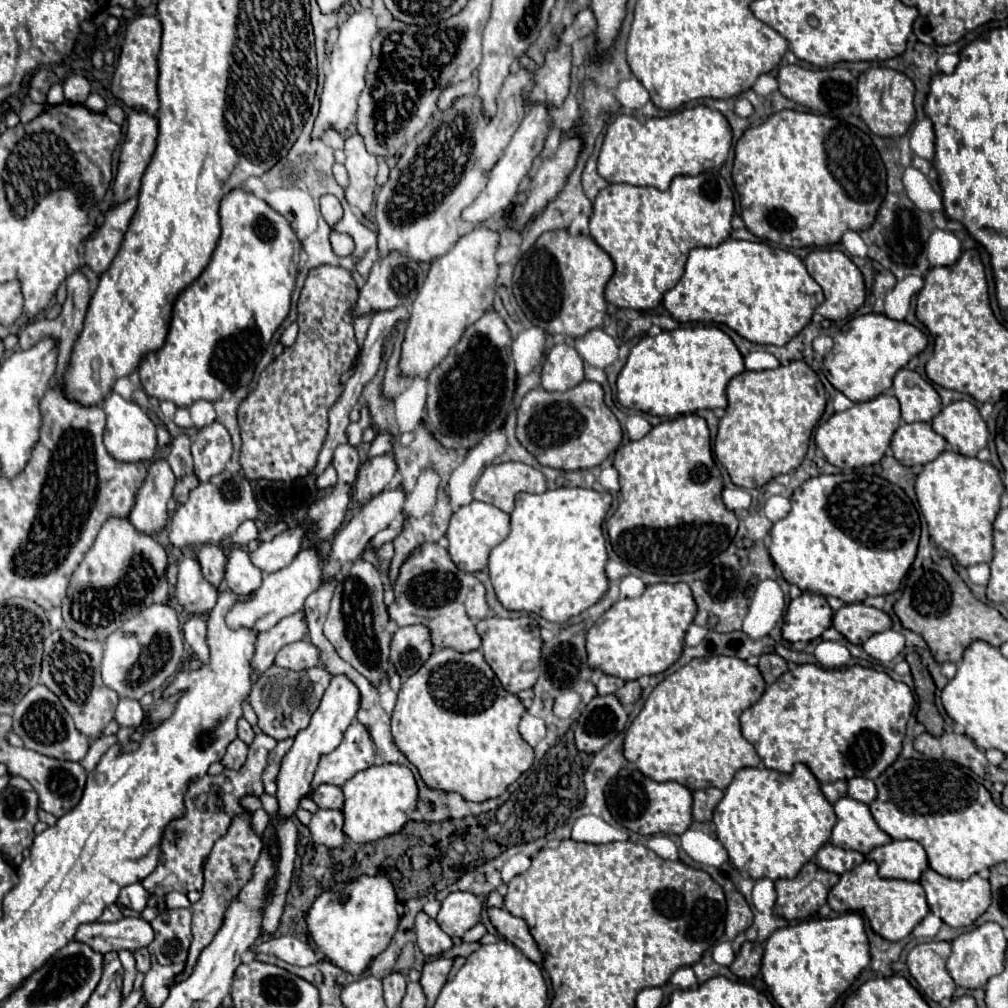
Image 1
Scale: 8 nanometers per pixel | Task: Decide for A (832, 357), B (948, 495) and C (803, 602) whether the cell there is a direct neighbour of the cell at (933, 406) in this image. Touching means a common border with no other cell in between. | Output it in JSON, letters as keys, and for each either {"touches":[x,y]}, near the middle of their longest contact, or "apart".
{"A":{"touches":[894,375]},"B":"apart","C":"apart"}

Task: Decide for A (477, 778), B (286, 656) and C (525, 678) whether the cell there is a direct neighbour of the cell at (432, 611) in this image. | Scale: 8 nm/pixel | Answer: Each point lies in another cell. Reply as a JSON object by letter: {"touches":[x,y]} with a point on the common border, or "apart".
{"A":{"touches":[455,649]},"B":"apart","C":{"touches":[477,631]}}

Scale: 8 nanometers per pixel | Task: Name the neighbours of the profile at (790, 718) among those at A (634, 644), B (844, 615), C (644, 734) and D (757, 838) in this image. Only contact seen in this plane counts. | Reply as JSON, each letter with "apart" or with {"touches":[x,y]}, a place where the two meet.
{"A":"apart","B":"apart","C":{"touches":[741,730]},"D":{"touches":[792,769]}}

